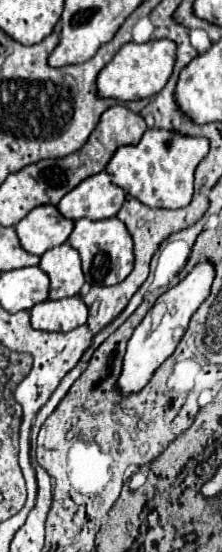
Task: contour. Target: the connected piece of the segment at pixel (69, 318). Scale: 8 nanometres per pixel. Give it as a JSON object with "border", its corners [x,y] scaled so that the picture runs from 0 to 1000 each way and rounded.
{"border":[[[360,534],[261,542],[261,545],[189,545],[135,563],[144,592],[180,600],[324,600],[387,585],[396,556],[360,542]]]}

